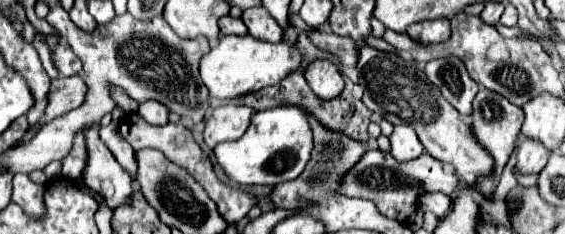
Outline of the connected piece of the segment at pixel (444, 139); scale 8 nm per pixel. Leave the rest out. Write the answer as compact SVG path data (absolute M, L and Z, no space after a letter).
M360 47L360 61L358 71L364 81L364 89L380 107L386 121L392 125L406 125L410 123L424 145L424 149L438 161L450 163L456 169L456 175L470 187L476 185L480 177L486 177L494 169L492 155L478 143L472 133L470 117L462 117L432 85L426 73L416 65L412 59L402 59L398 53L378 51L374 47Z

